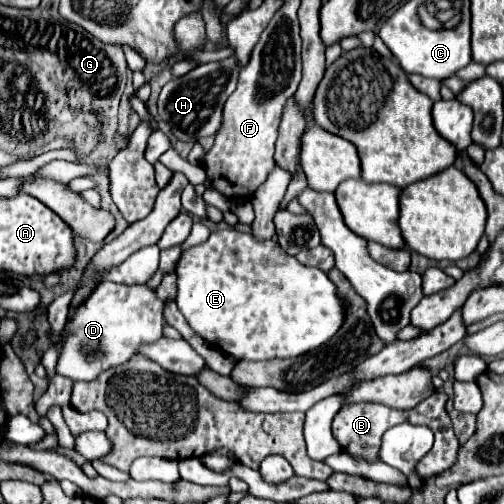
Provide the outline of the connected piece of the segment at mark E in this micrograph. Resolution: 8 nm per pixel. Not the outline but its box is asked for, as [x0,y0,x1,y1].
[175,228,349,360]

